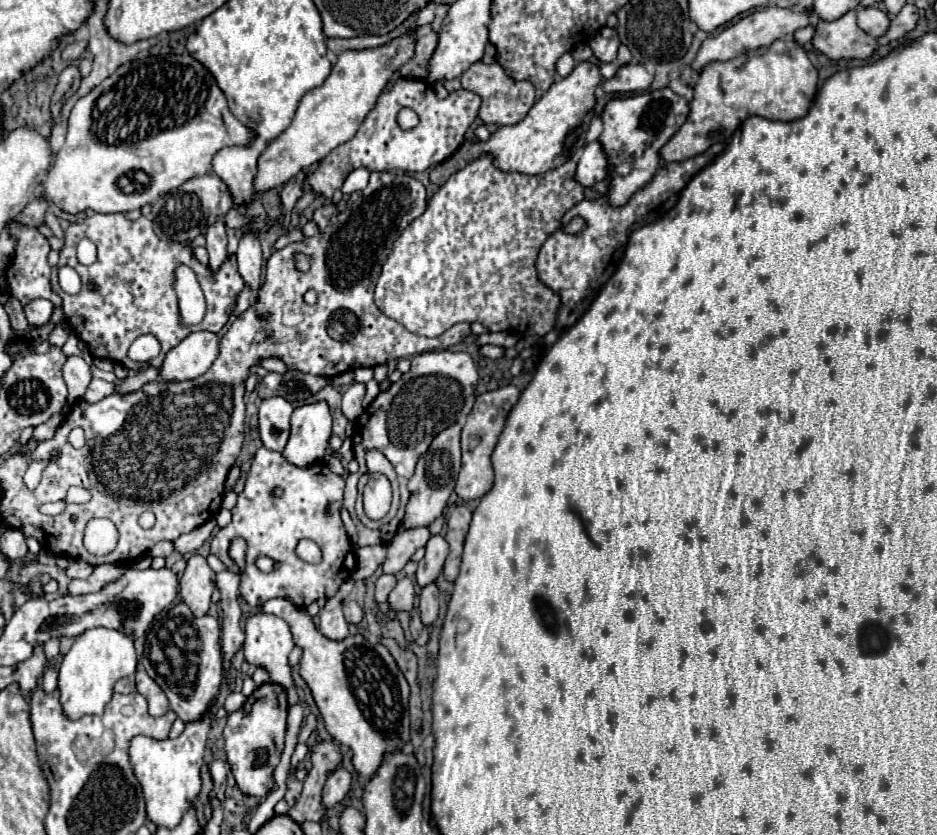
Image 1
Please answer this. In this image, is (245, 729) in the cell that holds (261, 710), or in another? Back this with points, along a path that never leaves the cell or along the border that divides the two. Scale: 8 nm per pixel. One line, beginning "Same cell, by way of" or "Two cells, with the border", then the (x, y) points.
Same cell, by way of (255, 721)

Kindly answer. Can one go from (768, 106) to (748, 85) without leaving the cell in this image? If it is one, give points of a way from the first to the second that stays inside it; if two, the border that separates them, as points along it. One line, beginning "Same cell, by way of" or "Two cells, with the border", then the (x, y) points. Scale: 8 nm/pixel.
Same cell, by way of (748, 104)

